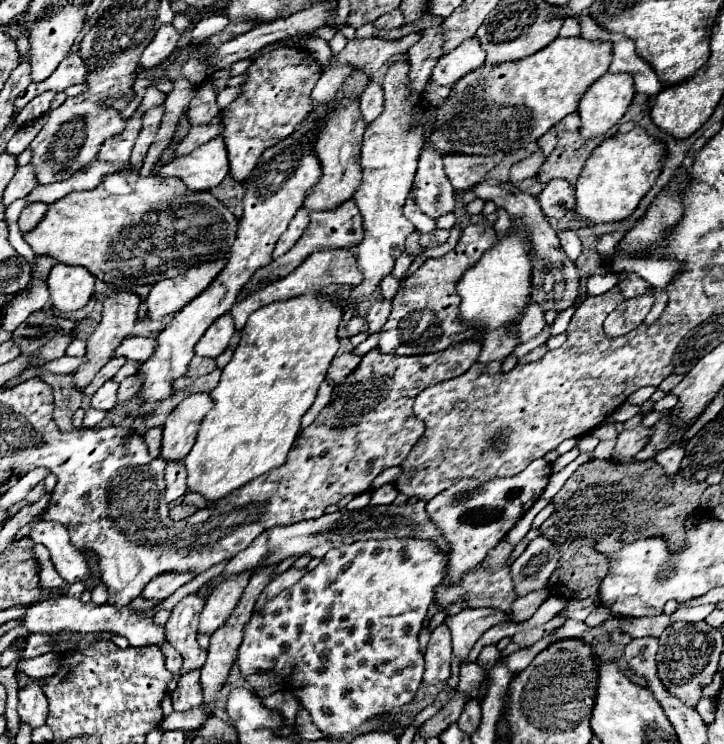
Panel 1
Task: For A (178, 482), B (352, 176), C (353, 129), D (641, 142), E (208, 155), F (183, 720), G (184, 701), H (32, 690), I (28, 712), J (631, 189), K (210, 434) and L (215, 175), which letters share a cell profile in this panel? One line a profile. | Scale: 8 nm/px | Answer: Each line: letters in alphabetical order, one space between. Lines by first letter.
A
B C
D J
E L
F
G
H I
K

